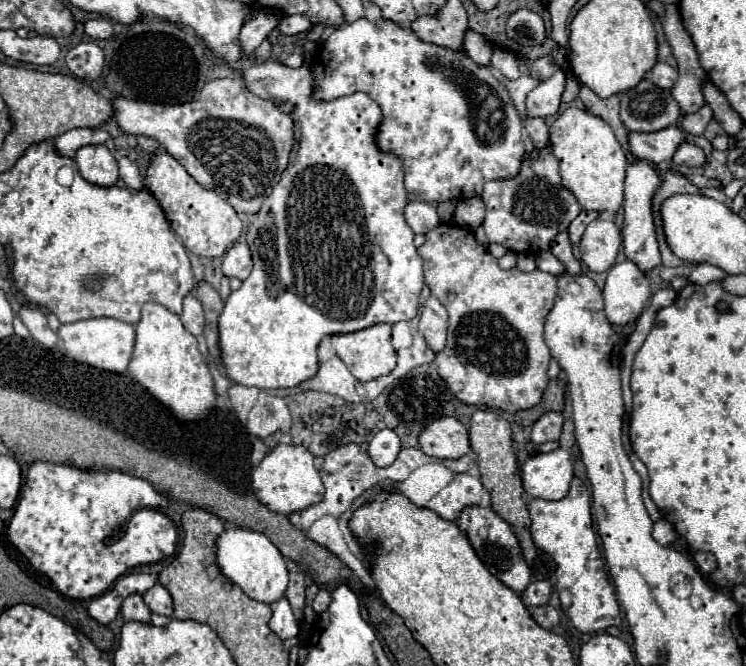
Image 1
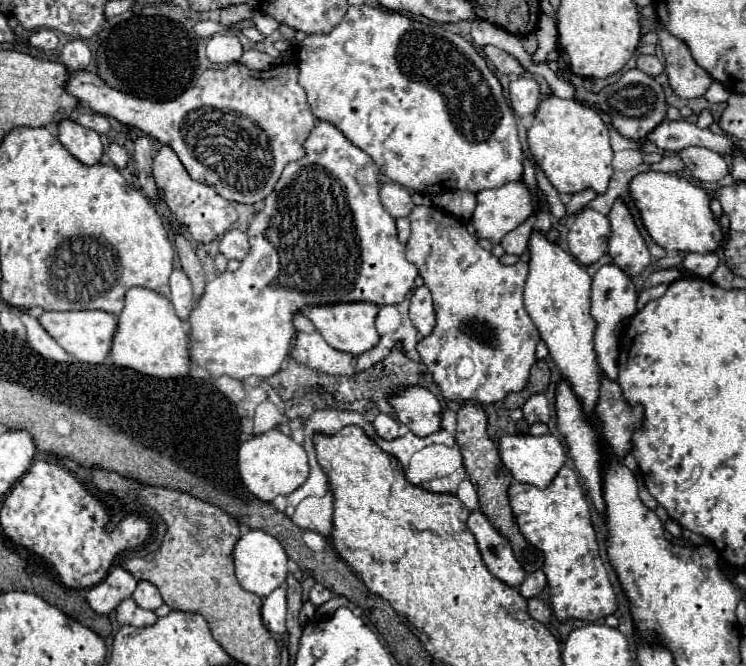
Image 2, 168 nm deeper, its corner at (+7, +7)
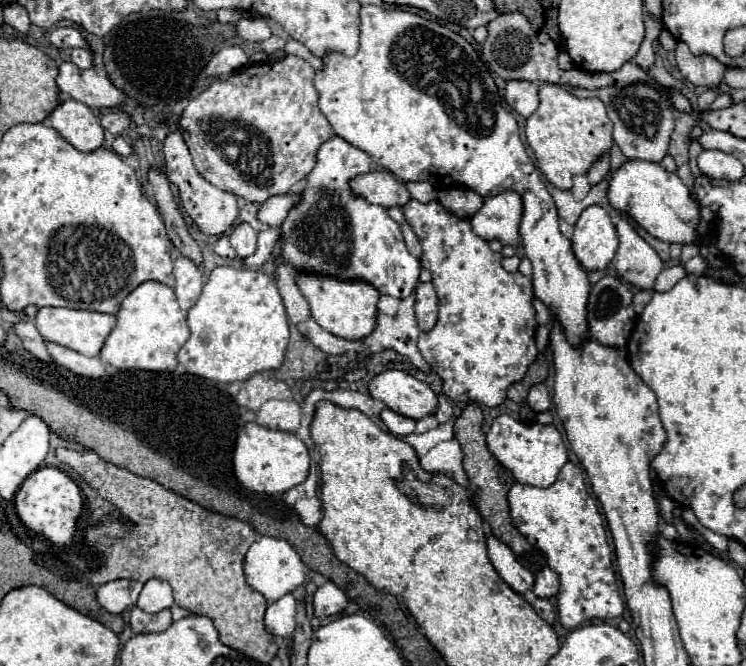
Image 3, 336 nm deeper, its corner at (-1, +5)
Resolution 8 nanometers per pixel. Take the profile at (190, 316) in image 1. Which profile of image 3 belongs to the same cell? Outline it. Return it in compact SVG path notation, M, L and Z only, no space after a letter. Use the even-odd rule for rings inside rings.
M178 257L174 261L174 277L176 277L176 297L180 303L180 309L188 311L190 307L194 307L194 301L198 301L200 293L202 293L202 281L204 275L202 271L186 257Z

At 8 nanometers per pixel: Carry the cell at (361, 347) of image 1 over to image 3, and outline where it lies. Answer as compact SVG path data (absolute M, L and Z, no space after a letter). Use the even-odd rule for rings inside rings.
M300 273L298 287L312 309L312 317L328 333L334 333L336 337L342 337L348 341L360 341L362 337L368 337L374 331L376 315L378 315L376 305L378 305L380 293L372 285L368 285L364 281L346 281L344 283L344 281L338 281L332 277Z

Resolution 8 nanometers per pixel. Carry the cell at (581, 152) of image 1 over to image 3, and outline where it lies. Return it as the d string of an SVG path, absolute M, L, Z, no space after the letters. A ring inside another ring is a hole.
M542 85L540 91L540 107L534 115L526 121L526 141L532 147L538 167L544 173L544 177L558 189L572 189L572 179L576 175L584 175L590 171L590 167L604 155L610 153L612 147L612 121L606 115L606 107L600 99L580 99L566 91L562 85Z

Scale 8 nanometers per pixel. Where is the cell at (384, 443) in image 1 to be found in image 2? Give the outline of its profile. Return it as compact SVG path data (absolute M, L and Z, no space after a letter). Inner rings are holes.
M380 413L374 419L374 427L376 427L378 435L384 437L384 439L396 439L398 437L398 429L400 429L398 421L394 417L390 417L390 415L384 415L384 413Z

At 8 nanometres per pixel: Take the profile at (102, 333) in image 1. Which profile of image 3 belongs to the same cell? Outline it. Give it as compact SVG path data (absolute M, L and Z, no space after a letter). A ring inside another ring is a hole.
M42 307L36 315L36 327L46 341L64 345L74 349L86 357L98 357L106 337L112 333L116 325L116 315L96 313L96 311L76 311L76 309L60 309L60 307Z

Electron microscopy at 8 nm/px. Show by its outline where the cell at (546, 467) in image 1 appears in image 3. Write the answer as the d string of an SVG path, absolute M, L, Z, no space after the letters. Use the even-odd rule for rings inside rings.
M500 415L494 419L486 435L486 443L488 443L490 453L506 469L514 473L518 483L526 483L534 487L550 487L556 481L558 471L568 461L568 449L562 441L562 435L556 431L554 425L540 425L540 423L524 425L512 419L510 415Z

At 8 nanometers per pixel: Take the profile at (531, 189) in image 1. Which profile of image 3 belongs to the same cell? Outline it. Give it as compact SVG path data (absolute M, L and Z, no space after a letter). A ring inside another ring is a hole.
M504 191L484 199L482 209L470 219L472 229L484 241L498 239L502 245L518 247L520 221L522 221L522 197L516 191Z

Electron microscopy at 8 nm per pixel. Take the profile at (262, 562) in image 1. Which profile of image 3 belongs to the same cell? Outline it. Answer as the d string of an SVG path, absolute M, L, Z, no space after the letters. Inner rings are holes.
M260 537L258 541L254 541L250 545L250 549L246 553L244 575L246 575L248 585L254 591L262 593L268 601L276 601L302 585L302 581L306 579L306 567L300 561L298 553L288 545L288 541L276 539L276 537Z

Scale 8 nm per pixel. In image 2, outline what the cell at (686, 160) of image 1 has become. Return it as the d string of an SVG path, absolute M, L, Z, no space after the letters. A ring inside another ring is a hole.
M686 147L678 153L684 161L684 165L690 169L690 173L708 183L716 183L728 173L728 165L722 155L706 149L706 147Z

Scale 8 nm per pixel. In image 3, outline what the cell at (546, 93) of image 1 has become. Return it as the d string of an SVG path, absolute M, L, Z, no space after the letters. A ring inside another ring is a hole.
M508 81L506 83L506 103L528 119L540 105L538 101L538 83L532 81Z

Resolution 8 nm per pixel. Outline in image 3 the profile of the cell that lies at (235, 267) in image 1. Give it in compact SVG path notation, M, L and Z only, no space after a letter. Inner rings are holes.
M246 223L244 225L236 225L234 231L230 233L230 243L232 243L234 251L238 253L238 257L254 255L256 239L258 239L258 233L250 225L246 225Z

